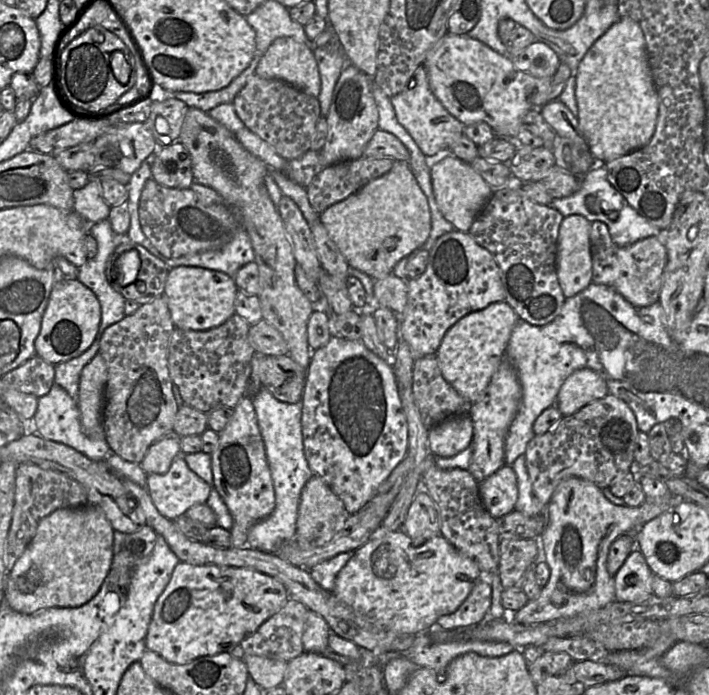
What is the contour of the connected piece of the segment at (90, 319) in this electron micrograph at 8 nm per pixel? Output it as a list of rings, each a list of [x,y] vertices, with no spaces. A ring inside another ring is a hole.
[[[58,278],[51,290],[35,339],[35,355],[53,365],[81,355],[95,340],[100,320],[101,307],[93,291],[77,279]]]

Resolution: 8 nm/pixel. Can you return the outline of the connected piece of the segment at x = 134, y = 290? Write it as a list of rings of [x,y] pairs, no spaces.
[[[125,238],[115,249],[112,255],[112,264],[121,253],[131,249],[137,250],[141,259],[136,280],[125,287],[120,286],[114,280],[112,281],[109,276],[108,281],[126,300],[133,300],[139,305],[143,305],[163,295],[170,268],[144,247],[131,242],[128,238]]]

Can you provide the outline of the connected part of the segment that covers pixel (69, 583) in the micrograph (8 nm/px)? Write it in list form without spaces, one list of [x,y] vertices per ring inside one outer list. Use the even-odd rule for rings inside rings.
[[[97,506],[57,509],[38,523],[36,533],[22,555],[6,574],[4,600],[15,612],[33,614],[48,608],[76,608],[90,601],[99,592],[107,577],[114,556],[114,529]]]

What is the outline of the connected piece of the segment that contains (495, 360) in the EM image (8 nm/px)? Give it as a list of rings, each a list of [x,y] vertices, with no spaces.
[[[496,302],[457,321],[444,335],[436,352],[443,378],[466,400],[478,401],[506,355],[519,317],[506,302]]]

